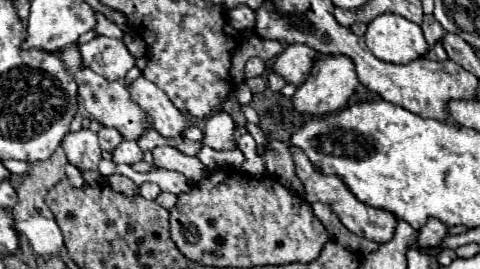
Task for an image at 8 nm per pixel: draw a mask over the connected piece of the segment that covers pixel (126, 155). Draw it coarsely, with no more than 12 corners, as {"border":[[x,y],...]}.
{"border":[[122,141],[112,151],[114,163],[134,165],[144,153],[134,141]]}

